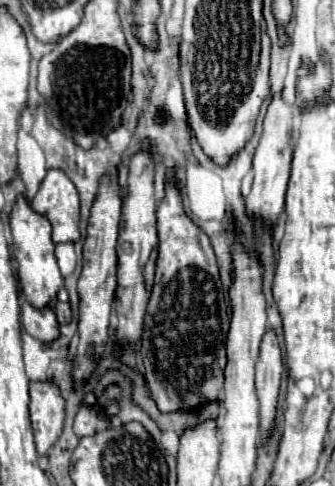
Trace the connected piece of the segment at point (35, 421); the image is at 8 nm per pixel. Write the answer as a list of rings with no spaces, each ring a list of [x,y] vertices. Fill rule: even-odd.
[[[30,382],[30,420],[38,456],[46,456],[64,424],[64,398],[52,382]]]

